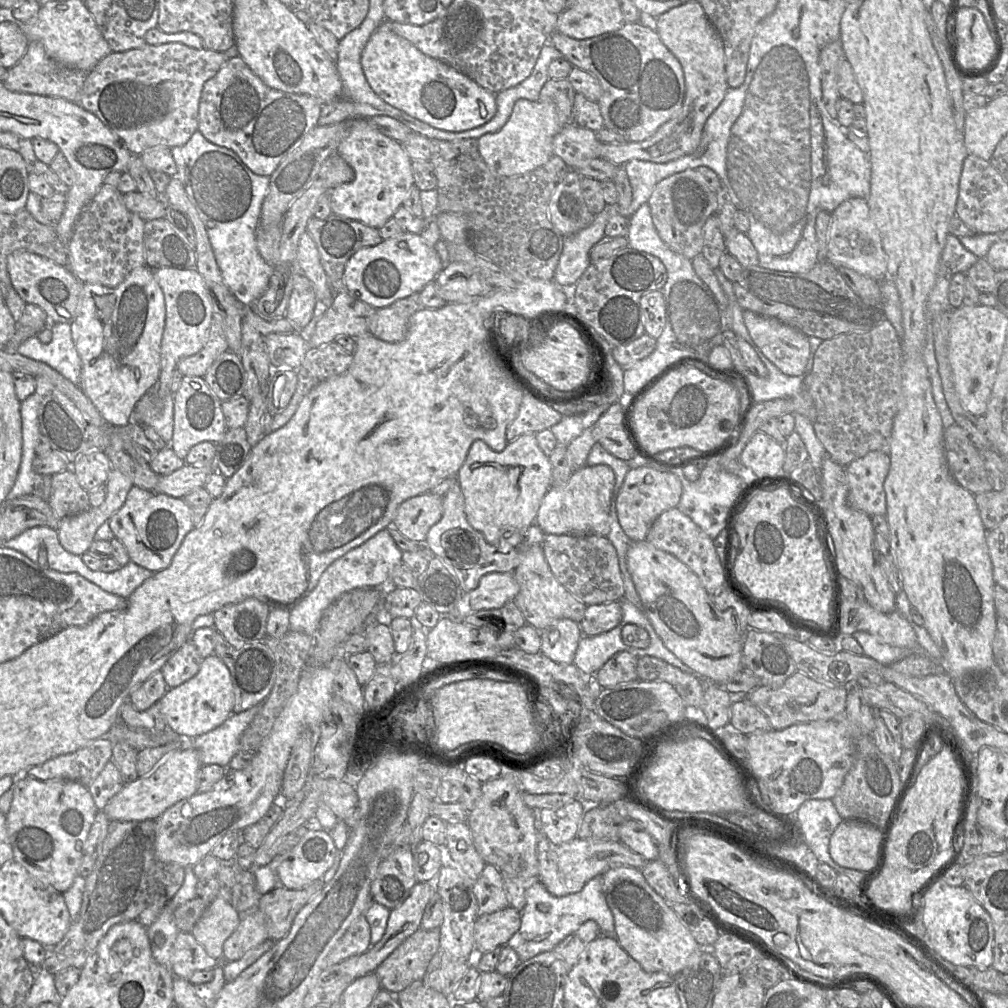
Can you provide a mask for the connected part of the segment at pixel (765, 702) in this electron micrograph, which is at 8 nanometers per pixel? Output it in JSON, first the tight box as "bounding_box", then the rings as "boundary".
{"bounding_box":[744,671,847,730],"boundary":[[[796,671],[781,686],[770,688],[760,685],[744,699],[749,700],[767,717],[771,729],[782,730],[799,723],[832,720],[844,712],[847,694],[847,688],[829,687],[814,681],[800,671]]]}

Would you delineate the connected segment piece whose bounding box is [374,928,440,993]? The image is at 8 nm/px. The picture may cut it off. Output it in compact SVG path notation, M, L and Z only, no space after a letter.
M438 928L431 930L418 929L405 938L391 954L375 969L381 989L390 993L398 993L414 981L422 980L429 962L440 950L440 932Z

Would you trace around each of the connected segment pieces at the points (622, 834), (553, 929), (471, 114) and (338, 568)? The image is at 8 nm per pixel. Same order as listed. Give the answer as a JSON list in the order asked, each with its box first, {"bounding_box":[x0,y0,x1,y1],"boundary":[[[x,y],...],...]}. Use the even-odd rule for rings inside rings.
[{"bounding_box":[618,819,659,861],"boundary":[[[626,819],[620,826],[618,841],[626,845],[633,852],[642,855],[646,861],[659,857],[658,847],[651,835],[637,821]]]},{"bounding_box":[506,875,614,961],"boundary":[[[602,875],[591,878],[580,891],[561,897],[550,894],[539,880],[530,880],[525,890],[526,903],[520,912],[520,927],[506,944],[516,951],[520,961],[553,950],[587,920],[597,923],[599,935],[613,936],[614,919],[602,891]]]},{"bounding_box":[361,24,497,130],"boundary":[[[380,24],[367,41],[361,54],[361,66],[378,97],[440,130],[471,130],[490,121],[497,111],[495,94],[446,63],[423,54],[385,24]]]},{"bounding_box":[289,529,403,635],"boundary":[[[385,529],[335,560],[321,575],[316,587],[291,608],[289,631],[314,635],[324,611],[343,594],[359,588],[386,588],[392,570],[402,563],[402,554],[403,551]]]}]

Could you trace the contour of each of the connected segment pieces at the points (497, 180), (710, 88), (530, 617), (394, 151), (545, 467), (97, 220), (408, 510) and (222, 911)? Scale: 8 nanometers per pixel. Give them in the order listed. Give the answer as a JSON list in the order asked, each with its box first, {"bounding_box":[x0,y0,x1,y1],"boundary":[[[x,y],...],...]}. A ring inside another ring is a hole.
[{"bounding_box":[431,139,566,283],"boundary":[[[478,139],[459,141],[431,140],[431,158],[437,178],[438,210],[460,214],[466,219],[466,244],[494,263],[516,283],[531,279],[553,280],[555,269],[563,251],[566,236],[558,231],[548,217],[548,204],[557,183],[543,167],[533,171],[501,177],[493,174],[478,150]]]},{"bounding_box":[600,1,729,166],"boundary":[[[699,1],[688,2],[672,8],[657,18],[656,31],[663,44],[680,62],[685,78],[685,98],[677,115],[662,125],[655,134],[641,142],[626,142],[621,145],[602,143],[600,158],[603,158],[617,166],[623,165],[630,160],[644,160],[654,163],[666,163],[680,157],[692,154],[700,144],[705,122],[708,117],[723,101],[729,88],[725,71],[725,53],[723,41],[707,18]]]},{"bounding_box":[513,544,587,629],"boundary":[[[535,544],[521,554],[521,561],[513,570],[513,575],[519,584],[519,592],[513,601],[527,624],[536,629],[544,629],[559,619],[571,619],[578,624],[583,620],[587,605],[574,597],[556,579],[545,559],[541,544]]]},{"bounding_box":[330,118,414,229],"boundary":[[[365,118],[351,120],[348,134],[338,146],[337,155],[349,164],[355,176],[351,182],[330,190],[332,214],[379,229],[403,206],[414,187],[412,160],[400,143],[380,133]]]},{"bounding_box":[456,433,552,547],"boundary":[[[535,433],[520,435],[508,442],[501,452],[493,451],[482,440],[475,440],[456,474],[456,479],[464,496],[468,522],[483,534],[489,544],[498,547],[505,529],[522,530],[535,523],[541,502],[552,487],[552,465],[549,457],[539,447]]]},{"bounding_box":[66,184,146,287],"boundary":[[[103,184],[81,211],[67,244],[69,263],[66,265],[82,283],[117,287],[135,268],[146,266],[144,256],[145,221],[126,208],[123,194]]]},{"bounding_box":[392,493,442,541],"boundary":[[[425,493],[405,500],[398,508],[392,527],[414,541],[425,541],[429,529],[442,516],[442,497]]]},{"bounding_box":[191,896,242,960],"boundary":[[[218,896],[210,902],[191,934],[209,956],[223,960],[223,944],[241,920],[242,915],[233,905]]]}]

